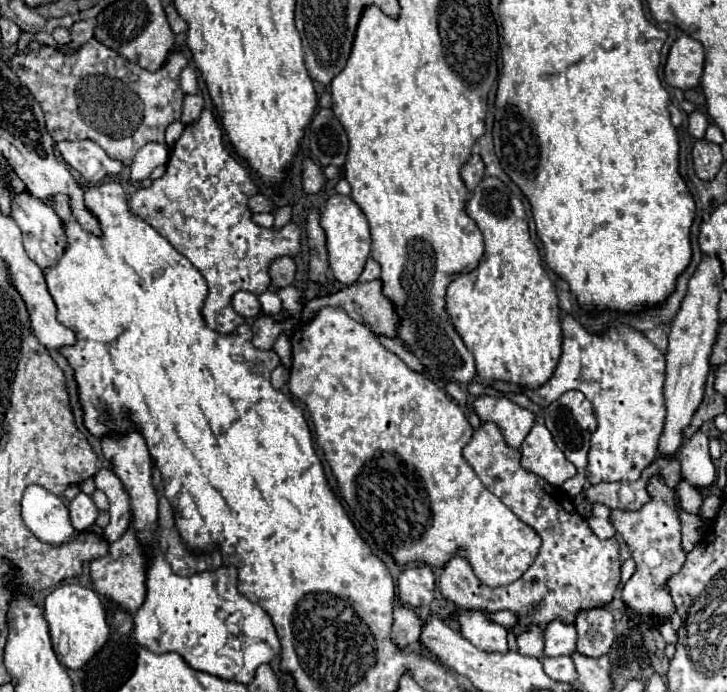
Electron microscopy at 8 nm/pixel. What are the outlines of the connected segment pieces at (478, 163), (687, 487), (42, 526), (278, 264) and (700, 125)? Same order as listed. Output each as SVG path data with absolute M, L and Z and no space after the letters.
M478 154L470 156L470 160L462 166L460 176L462 176L462 182L466 184L466 188L468 188L468 190L474 190L474 186L484 178L484 164L482 164L482 158L480 158Z
M682 480L678 486L676 486L676 492L678 492L678 498L682 502L682 510L690 512L690 514L698 514L698 508L702 504L702 496L700 492L686 480Z
M30 484L22 498L22 518L42 542L58 546L76 536L66 504L40 484Z
M282 256L282 258L276 258L272 264L270 264L270 278L272 278L272 284L276 288L286 288L294 282L294 276L296 276L296 264L290 256Z
M692 112L690 114L690 122L688 122L688 132L694 136L694 138L698 138L698 140L702 140L704 138L704 134L706 134L706 128L708 128L708 118L702 114L702 112Z

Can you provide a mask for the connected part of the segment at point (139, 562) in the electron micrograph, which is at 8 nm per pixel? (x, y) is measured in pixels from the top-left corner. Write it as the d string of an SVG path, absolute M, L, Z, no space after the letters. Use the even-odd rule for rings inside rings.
M128 528L128 532L112 544L110 554L96 558L94 562L90 562L90 578L94 584L94 590L102 596L106 596L108 600L118 602L124 610L128 610L130 614L134 614L138 610L138 606L142 606L144 596L146 596L146 588L144 588L144 574L146 568L146 556L142 546L136 542L134 538L134 530Z

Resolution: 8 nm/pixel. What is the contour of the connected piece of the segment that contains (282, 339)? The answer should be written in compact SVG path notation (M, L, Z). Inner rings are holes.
M286 334L278 336L278 340L276 340L276 344L274 344L272 350L278 352L278 356L280 356L280 360L282 360L284 366L290 366L290 342L288 342Z

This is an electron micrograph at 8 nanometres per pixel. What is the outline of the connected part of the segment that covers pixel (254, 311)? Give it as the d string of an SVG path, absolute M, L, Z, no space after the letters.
M238 292L232 298L232 306L244 318L256 318L260 314L260 310L262 310L260 302L258 302L258 296L250 294L250 292Z

